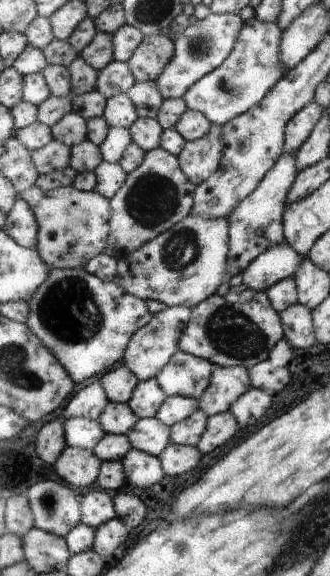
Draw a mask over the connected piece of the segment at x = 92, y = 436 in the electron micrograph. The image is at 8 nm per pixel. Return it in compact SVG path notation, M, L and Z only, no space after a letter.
M89 418L70 419L65 427L69 446L79 449L94 451L107 435L101 421Z

